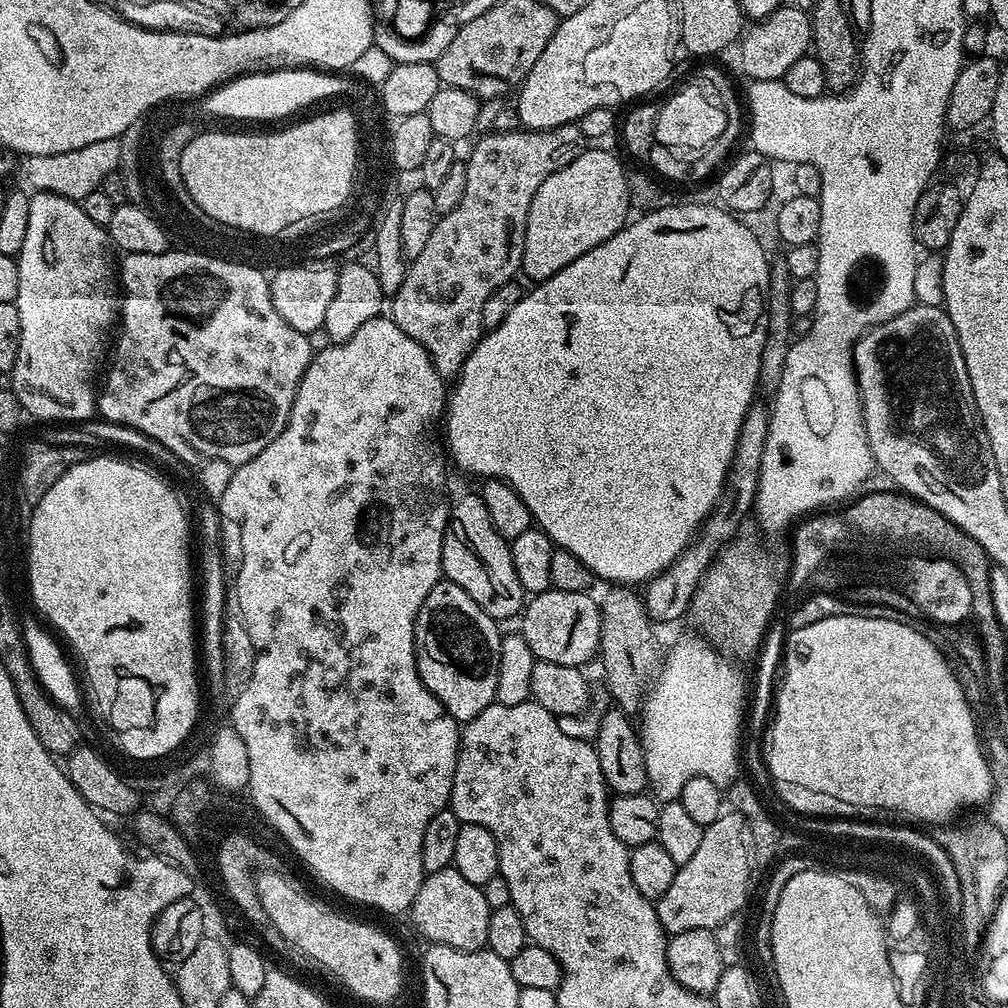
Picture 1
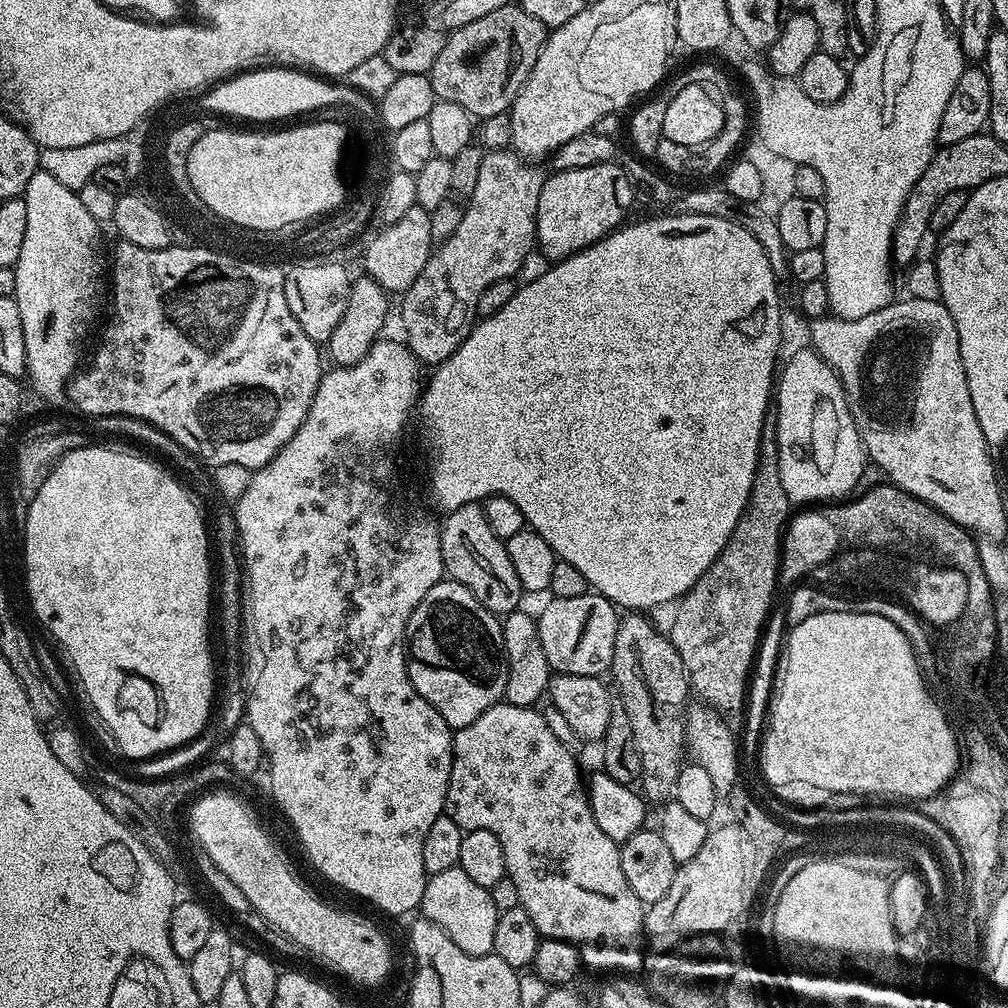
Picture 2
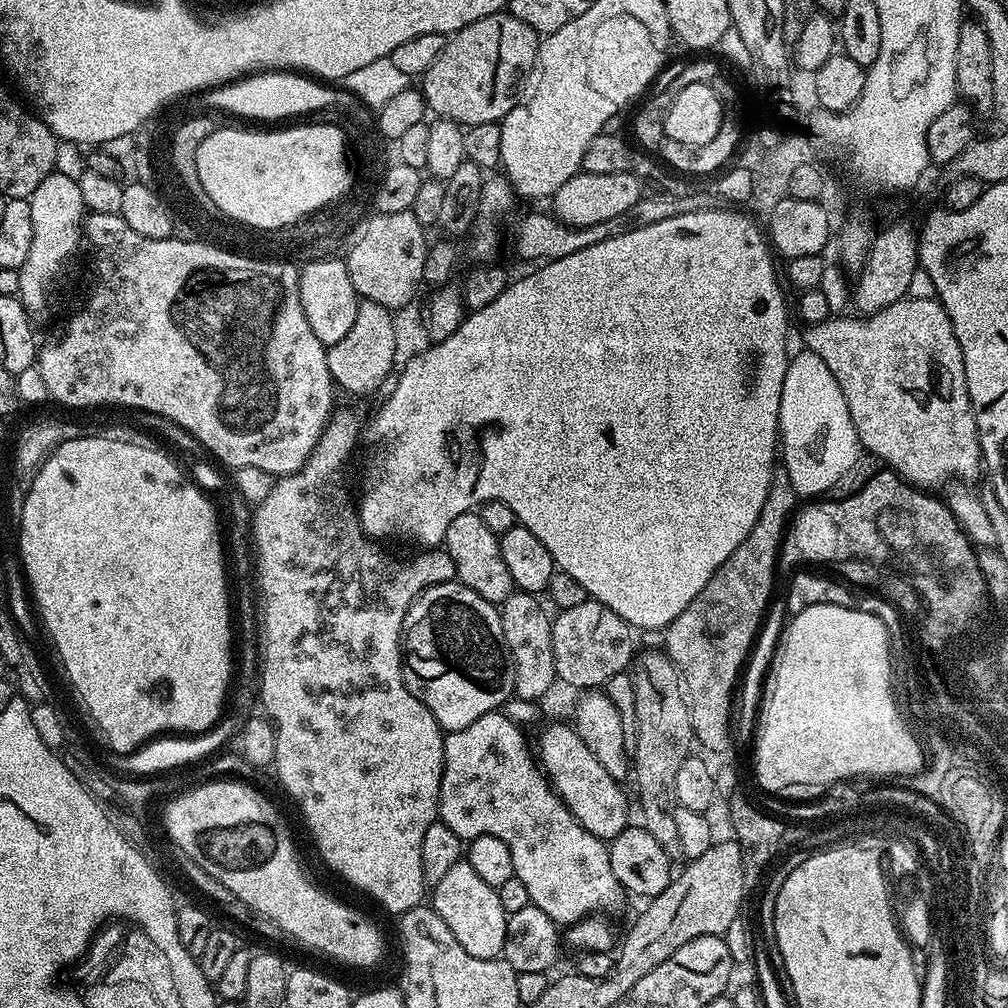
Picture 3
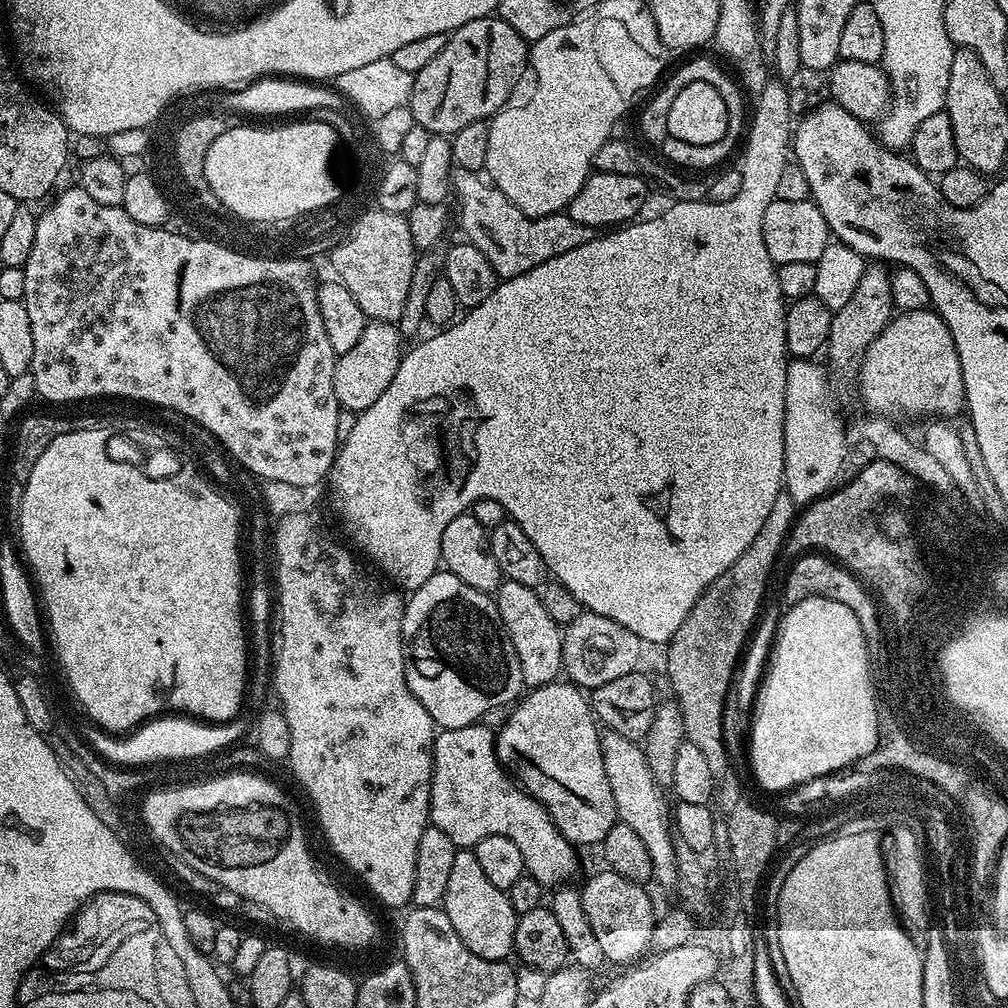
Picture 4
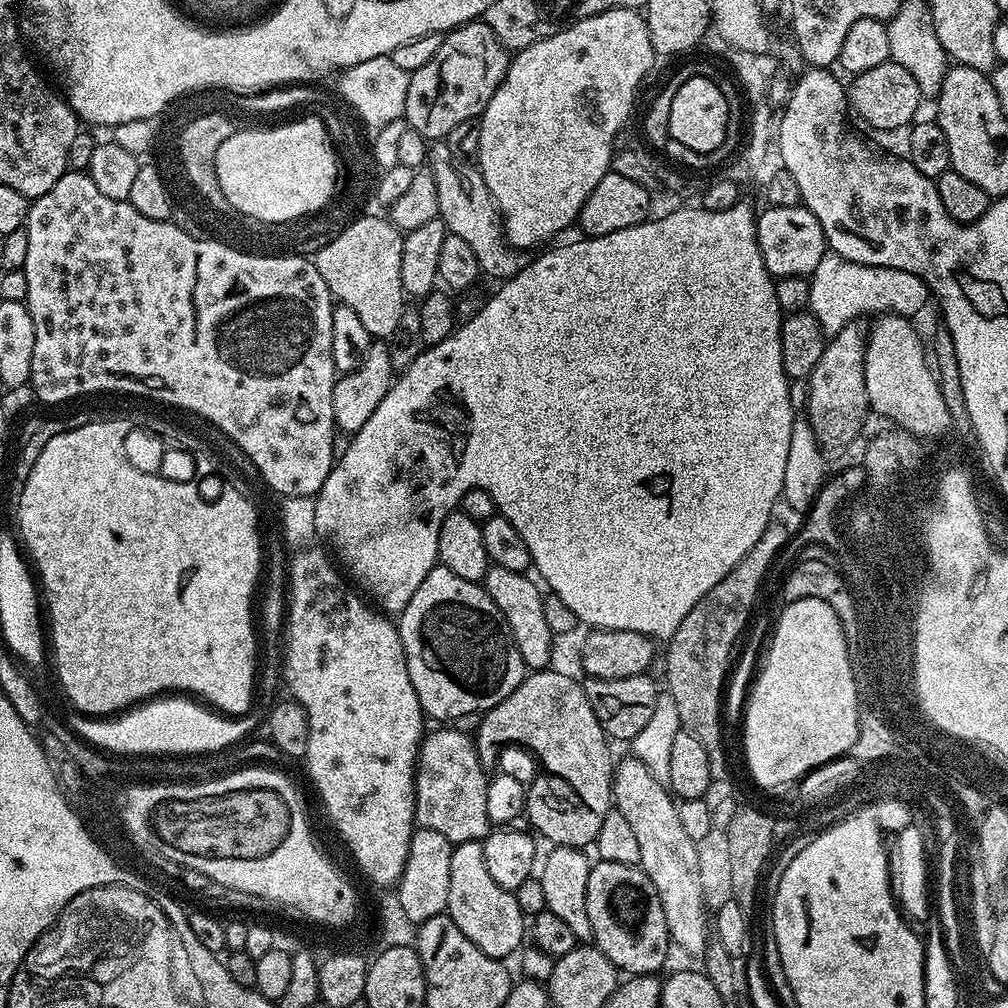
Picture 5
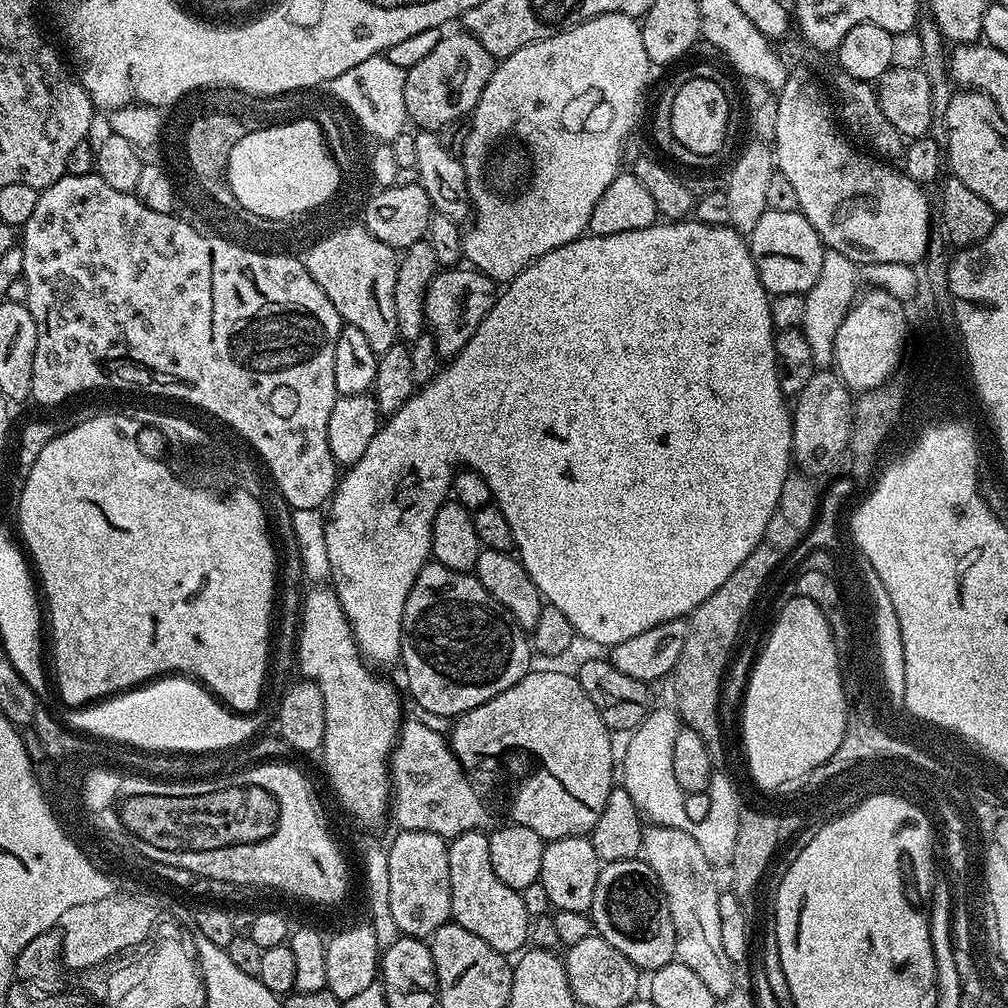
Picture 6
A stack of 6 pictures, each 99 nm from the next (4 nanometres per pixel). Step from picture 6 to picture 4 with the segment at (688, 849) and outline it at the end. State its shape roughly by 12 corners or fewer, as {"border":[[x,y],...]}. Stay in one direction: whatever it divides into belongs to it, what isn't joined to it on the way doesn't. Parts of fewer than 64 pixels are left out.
{"border":[[605,731],[602,766],[619,823],[650,850],[653,877],[676,879],[661,785],[637,741]]}

